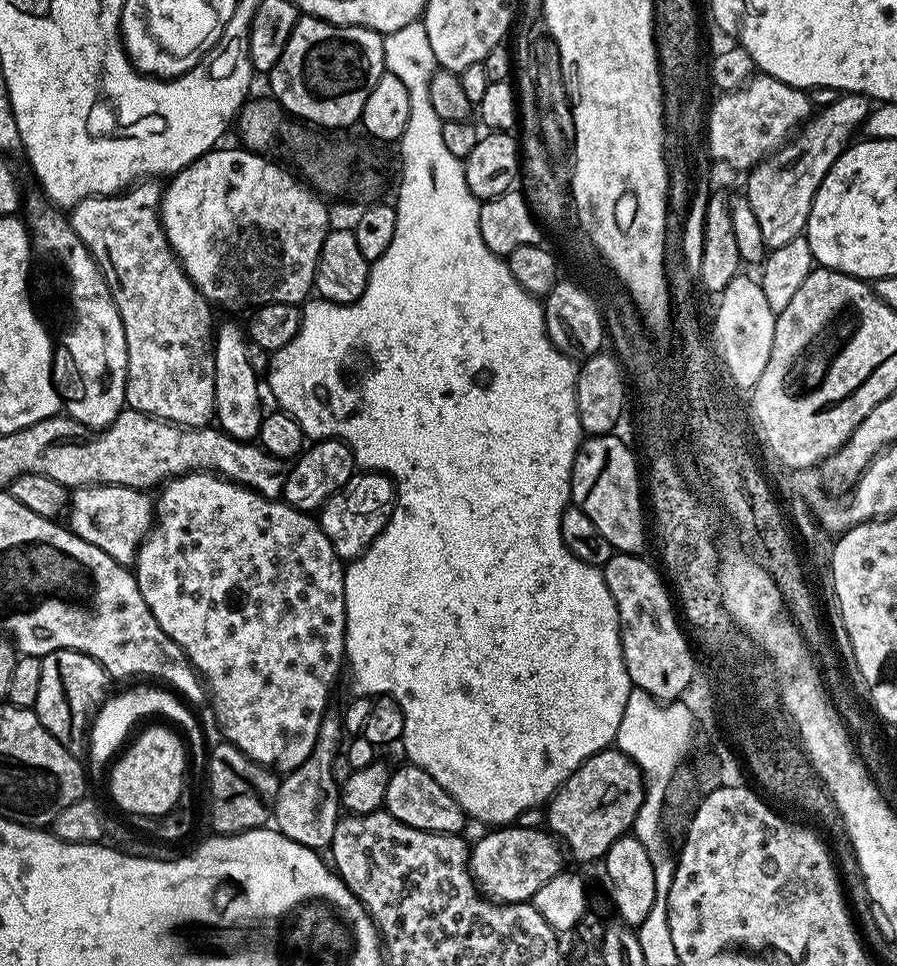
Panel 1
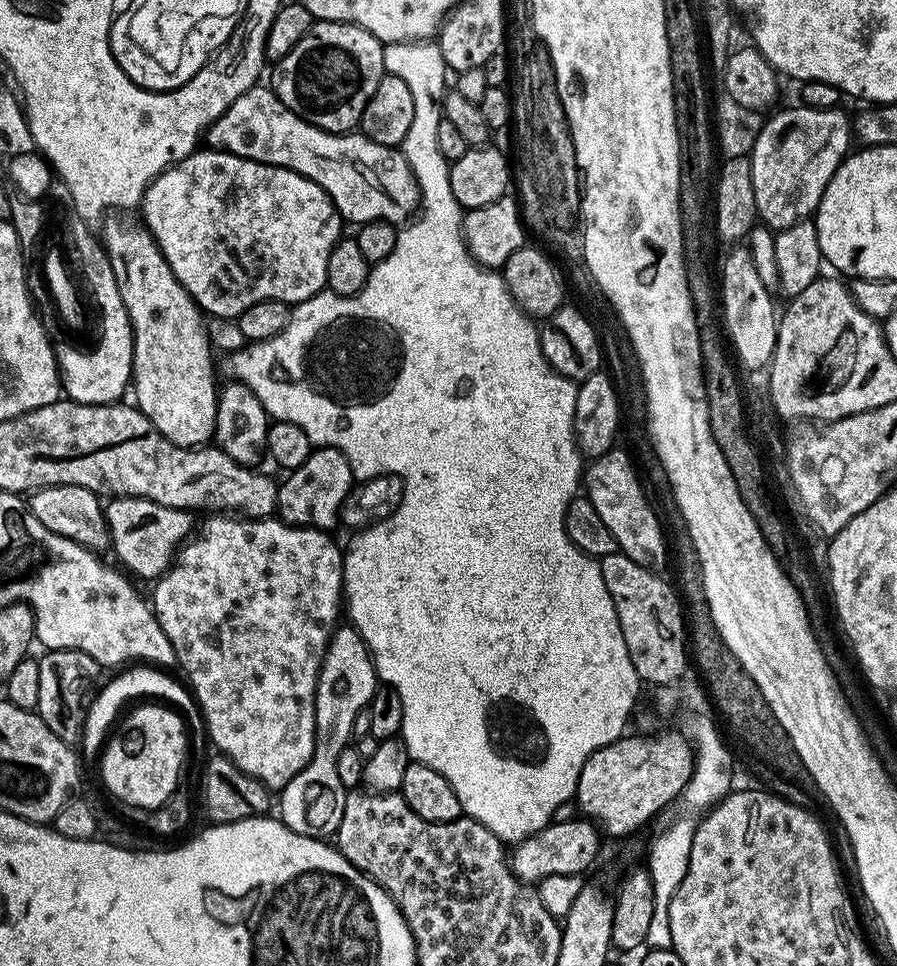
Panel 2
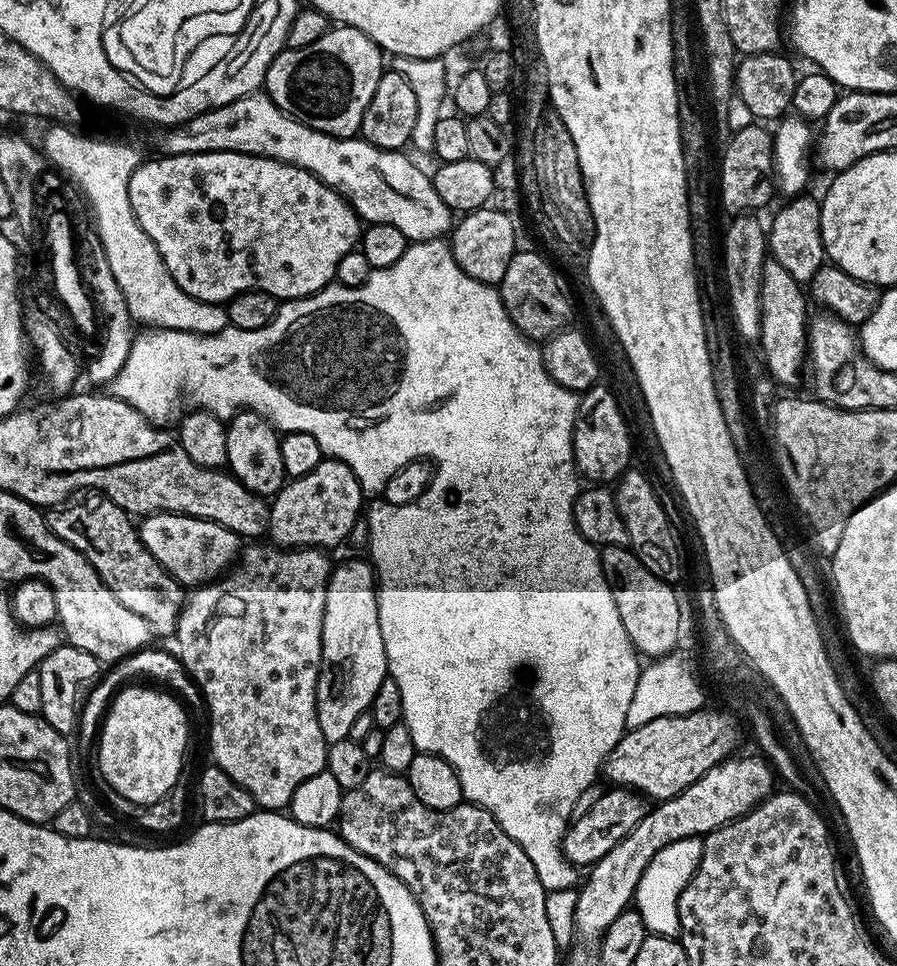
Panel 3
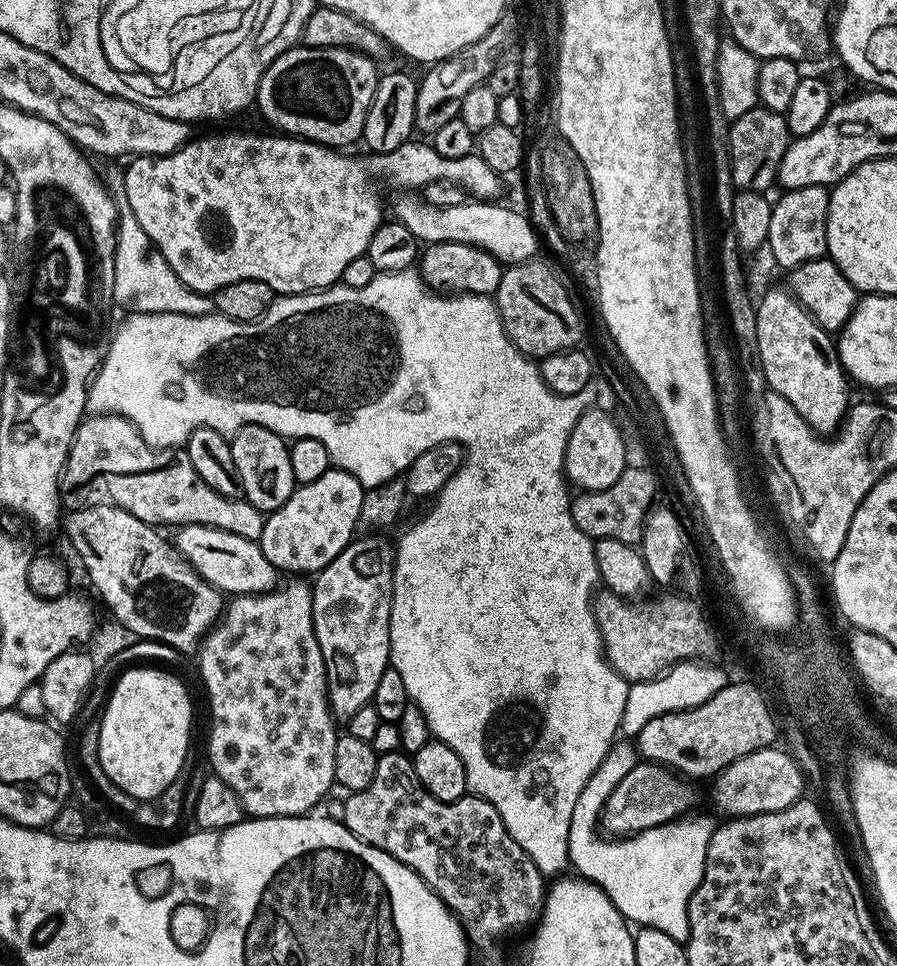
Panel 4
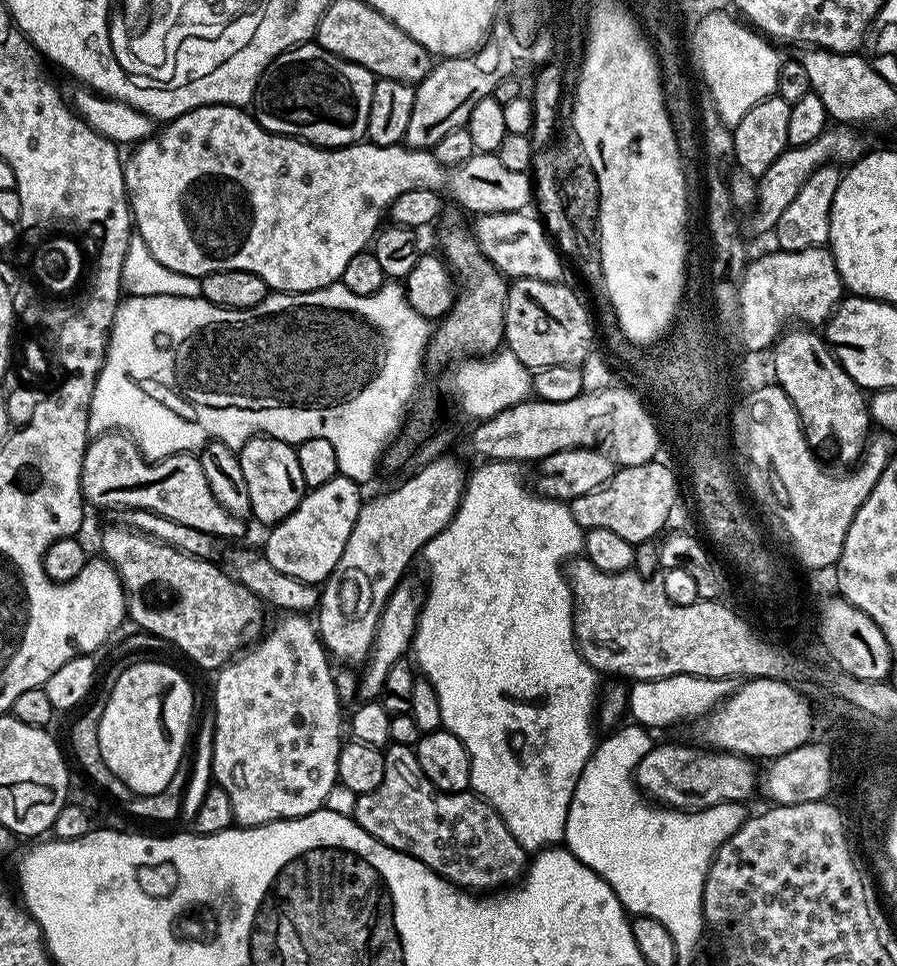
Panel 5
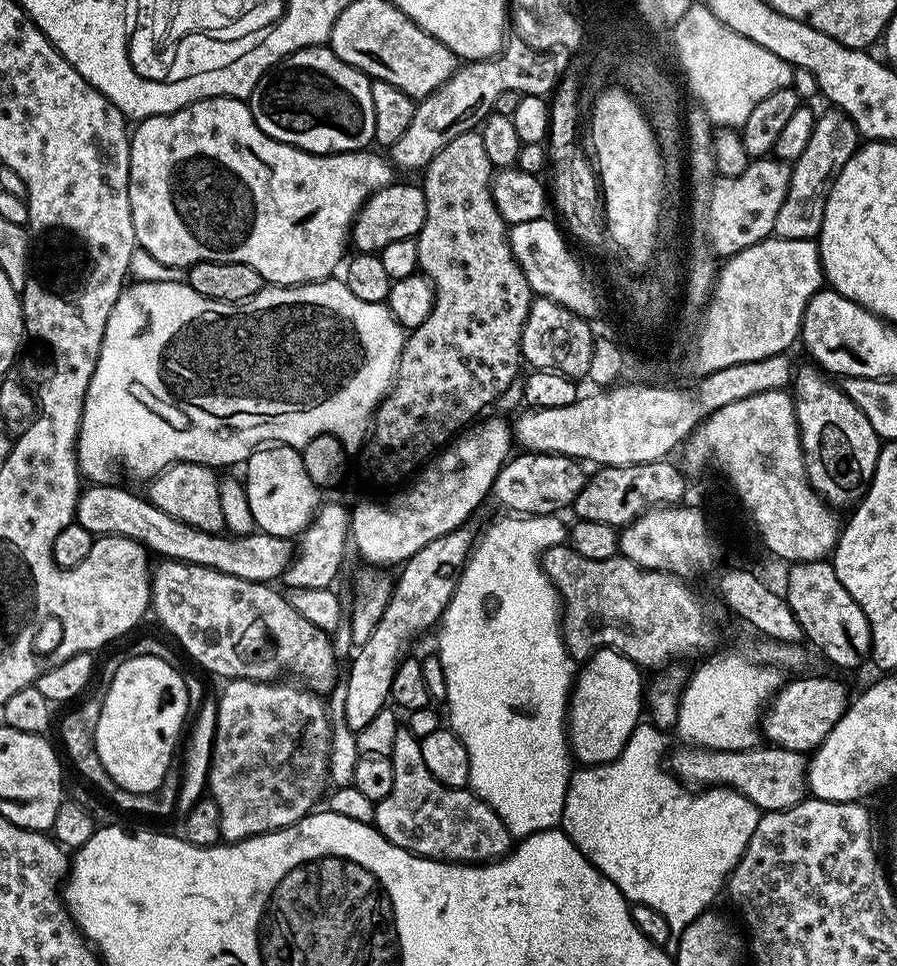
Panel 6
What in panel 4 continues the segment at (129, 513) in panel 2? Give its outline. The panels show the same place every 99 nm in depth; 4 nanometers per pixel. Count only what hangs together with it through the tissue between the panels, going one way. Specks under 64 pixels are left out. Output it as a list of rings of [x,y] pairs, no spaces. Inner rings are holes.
[[[186,524],[175,529],[174,543],[182,558],[210,586],[229,597],[257,596],[273,591],[281,583],[282,576],[276,567],[262,554],[259,543],[239,534],[230,534],[214,526]]]

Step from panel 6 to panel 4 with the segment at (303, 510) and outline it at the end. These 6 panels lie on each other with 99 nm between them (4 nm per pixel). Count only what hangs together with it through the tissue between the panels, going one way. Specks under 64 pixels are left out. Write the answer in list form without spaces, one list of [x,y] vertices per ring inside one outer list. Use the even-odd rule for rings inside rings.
[[[244,424],[238,431],[231,433],[230,443],[234,454],[234,467],[238,469],[238,478],[242,482],[243,499],[248,500],[257,510],[265,514],[286,506],[290,494],[294,494],[298,485],[294,478],[294,469],[290,467],[289,445],[285,437],[274,430],[266,430],[266,426]]]

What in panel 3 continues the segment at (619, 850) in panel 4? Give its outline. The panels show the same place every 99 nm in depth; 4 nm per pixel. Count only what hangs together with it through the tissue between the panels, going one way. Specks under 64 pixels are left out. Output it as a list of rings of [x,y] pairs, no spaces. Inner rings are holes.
[[[688,836],[685,840],[667,844],[662,850],[658,850],[658,854],[646,866],[636,887],[634,908],[644,919],[645,929],[649,933],[671,937],[675,937],[679,933],[678,898],[684,887],[691,882],[692,876],[700,864],[700,855],[703,853],[703,839]]]

